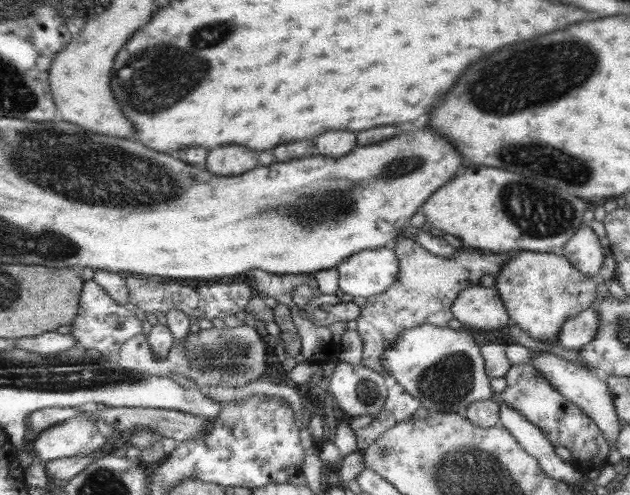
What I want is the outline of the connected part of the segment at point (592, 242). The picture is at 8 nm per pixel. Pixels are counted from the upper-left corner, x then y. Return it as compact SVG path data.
M589 225L576 229L576 234L563 247L563 256L585 276L598 276L603 267L603 249Z

